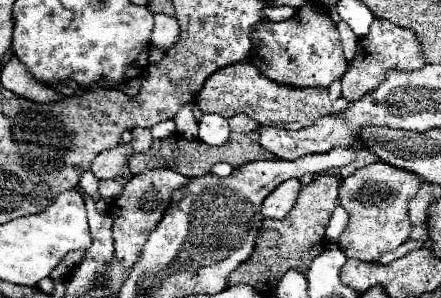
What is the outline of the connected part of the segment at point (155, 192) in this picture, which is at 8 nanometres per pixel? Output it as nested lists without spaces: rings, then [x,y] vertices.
[[[147,169],[125,183],[121,197],[117,197],[107,213],[113,217],[113,239],[115,239],[115,257],[127,269],[131,269],[141,257],[141,249],[149,239],[149,233],[159,225],[163,213],[171,205],[171,197],[175,189],[183,189],[189,183],[187,177],[175,173],[171,169]]]

